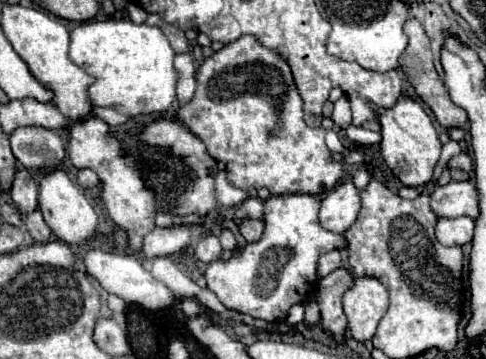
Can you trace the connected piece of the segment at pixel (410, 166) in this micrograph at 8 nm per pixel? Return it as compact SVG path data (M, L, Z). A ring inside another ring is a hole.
M402 93L390 109L378 107L374 103L370 103L370 107L378 113L380 135L382 135L380 153L384 157L386 165L392 169L392 173L408 187L418 187L418 185L432 181L432 171L438 163L442 143L438 139L438 133L430 121L430 117L420 107L420 103L414 101L412 97L408 97L406 93Z

